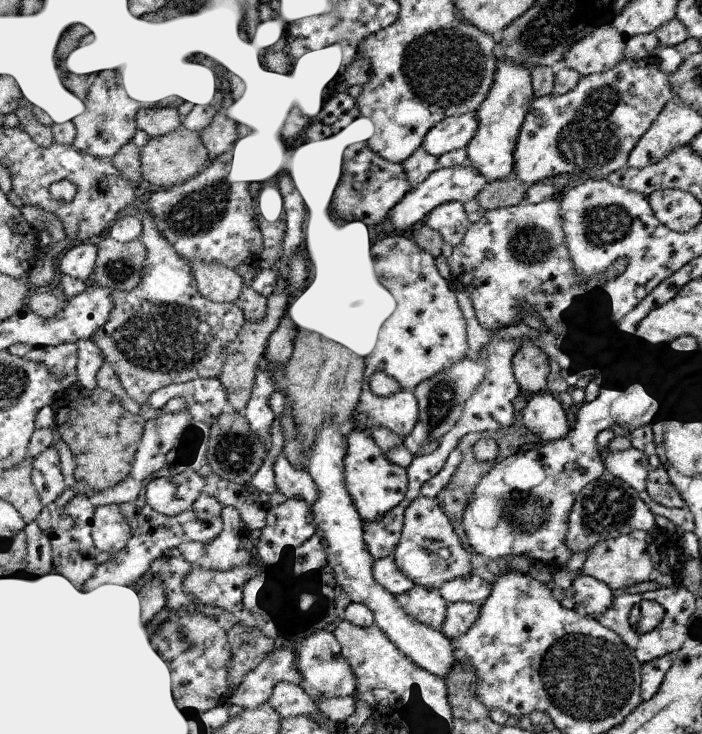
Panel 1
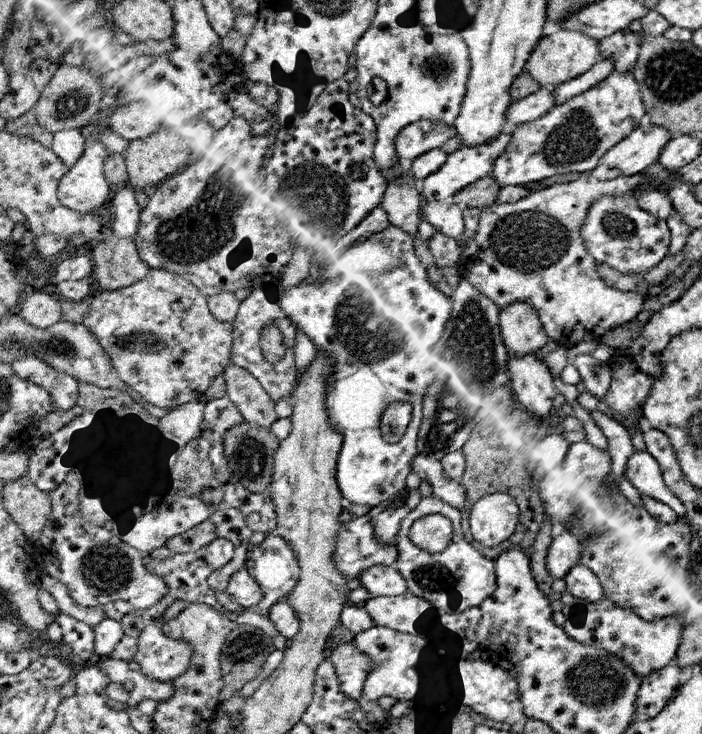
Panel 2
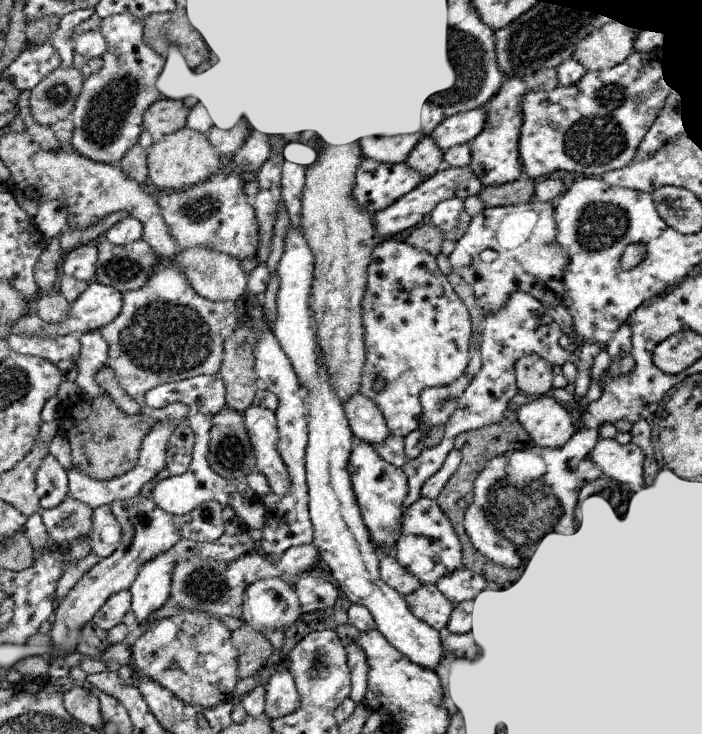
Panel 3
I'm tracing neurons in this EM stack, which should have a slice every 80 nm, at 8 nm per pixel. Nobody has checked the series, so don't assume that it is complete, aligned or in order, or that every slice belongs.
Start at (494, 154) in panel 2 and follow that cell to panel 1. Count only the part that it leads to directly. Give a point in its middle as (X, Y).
(462, 184)

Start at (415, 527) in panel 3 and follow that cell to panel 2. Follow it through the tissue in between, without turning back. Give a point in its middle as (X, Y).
(460, 578)

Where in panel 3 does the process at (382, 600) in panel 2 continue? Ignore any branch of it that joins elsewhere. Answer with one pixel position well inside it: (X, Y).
(428, 604)

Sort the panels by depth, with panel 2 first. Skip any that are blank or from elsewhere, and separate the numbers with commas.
2, 1, 3

